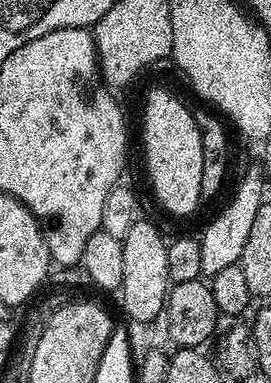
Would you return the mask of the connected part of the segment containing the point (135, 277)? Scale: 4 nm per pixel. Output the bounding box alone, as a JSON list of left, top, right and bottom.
[120,217,172,324]

